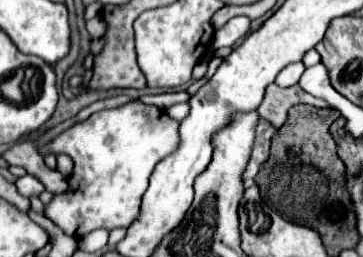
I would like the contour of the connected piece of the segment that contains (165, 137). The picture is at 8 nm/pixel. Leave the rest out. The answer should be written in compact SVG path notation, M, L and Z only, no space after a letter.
M135 99L121 107L93 113L87 121L75 123L59 137L55 137L49 145L41 147L41 153L55 153L55 155L65 153L75 161L75 169L67 179L69 189L65 193L53 195L53 199L45 205L45 217L51 219L65 235L71 235L75 239L95 229L111 231L117 227L129 227L139 217L141 197L147 191L147 181L153 167L167 155L171 155L171 151L175 151L177 147L179 147L179 121L171 119L157 105L147 105Z

